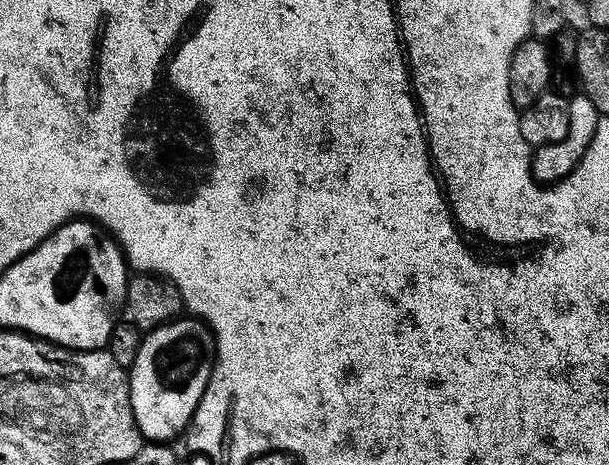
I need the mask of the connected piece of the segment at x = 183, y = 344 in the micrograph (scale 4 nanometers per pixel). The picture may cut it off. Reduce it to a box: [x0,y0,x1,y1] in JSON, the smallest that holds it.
[129,317,215,445]

